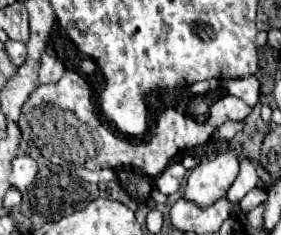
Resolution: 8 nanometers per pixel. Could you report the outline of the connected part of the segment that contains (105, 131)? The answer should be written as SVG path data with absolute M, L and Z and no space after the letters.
M66 71L58 83L38 85L34 89L30 99L22 107L22 117L18 123L24 141L38 147L40 153L54 165L60 165L64 169L86 167L90 171L116 165L132 165L154 179L180 151L188 151L192 147L208 143L222 123L226 123L228 119L242 121L250 115L250 111L252 109L242 99L232 95L218 99L210 107L210 115L204 123L198 123L194 117L182 115L176 109L164 109L156 121L154 137L148 143L131 143L116 135L111 128L106 128L108 125L100 123L100 116L92 102L90 85L76 71Z

